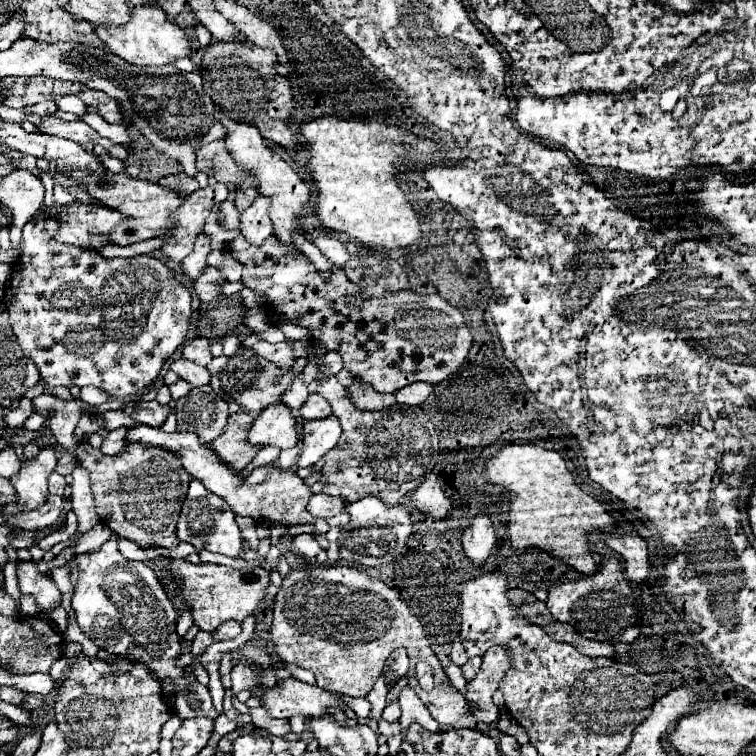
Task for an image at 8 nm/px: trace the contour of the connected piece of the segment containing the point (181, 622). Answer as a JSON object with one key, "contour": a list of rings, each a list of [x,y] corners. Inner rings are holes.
{"contour":[[[184,606],[182,614],[178,618],[178,636],[184,638],[184,634],[190,630],[190,626],[192,626],[192,614],[188,614],[188,606]]]}

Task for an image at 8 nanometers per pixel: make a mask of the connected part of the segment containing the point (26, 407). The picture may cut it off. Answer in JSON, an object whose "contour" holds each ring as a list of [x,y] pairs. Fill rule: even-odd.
{"contour":[[[22,398],[22,400],[20,400],[20,406],[18,406],[16,410],[12,410],[12,412],[4,418],[4,422],[6,422],[8,426],[22,426],[24,420],[26,420],[32,412],[34,412],[34,410],[32,410],[32,402],[30,402],[28,398]]]}

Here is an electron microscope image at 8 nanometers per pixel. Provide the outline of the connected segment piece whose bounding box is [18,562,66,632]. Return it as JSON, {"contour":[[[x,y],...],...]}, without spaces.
{"contour":[[[18,562],[18,586],[24,594],[32,594],[36,598],[40,612],[52,612],[50,616],[58,632],[66,630],[66,614],[60,604],[60,590],[50,578],[38,574],[36,562]]]}

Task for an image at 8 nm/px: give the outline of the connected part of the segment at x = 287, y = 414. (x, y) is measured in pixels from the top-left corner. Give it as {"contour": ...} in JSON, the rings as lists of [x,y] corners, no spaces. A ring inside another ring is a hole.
{"contour":[[[282,402],[270,404],[260,412],[260,416],[254,420],[248,442],[250,444],[262,444],[262,446],[278,446],[282,450],[292,448],[300,438],[300,426],[296,424],[296,418],[292,416],[290,408]]]}

